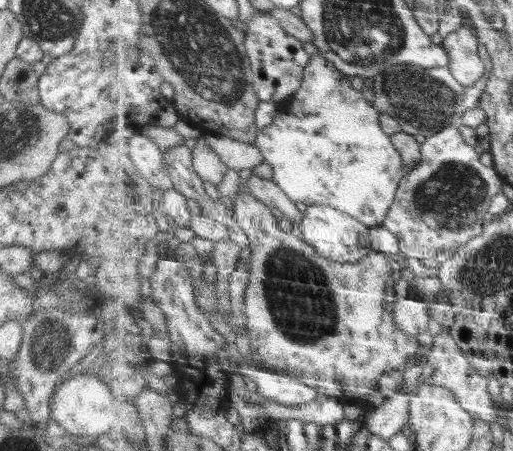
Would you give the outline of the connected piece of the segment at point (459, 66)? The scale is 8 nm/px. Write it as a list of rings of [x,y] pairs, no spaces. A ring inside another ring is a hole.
[[[465,23],[444,41],[444,48],[451,58],[450,68],[454,76],[464,85],[471,87],[487,73],[487,63],[479,55],[481,47],[478,31],[471,23]]]

